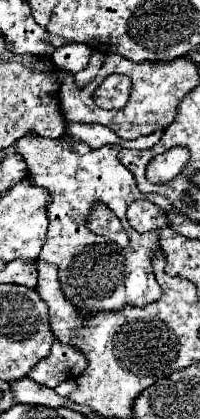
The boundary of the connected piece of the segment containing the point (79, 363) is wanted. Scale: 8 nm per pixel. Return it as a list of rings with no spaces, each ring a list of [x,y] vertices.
[[[54,341],[52,351],[46,359],[38,361],[34,369],[30,369],[28,377],[46,387],[56,387],[66,379],[76,379],[88,367],[88,359],[74,345],[64,345],[62,341]]]

